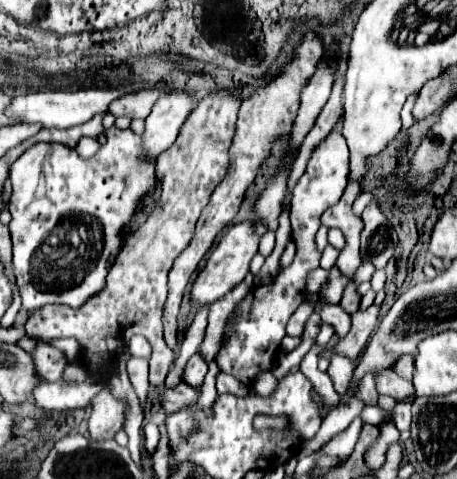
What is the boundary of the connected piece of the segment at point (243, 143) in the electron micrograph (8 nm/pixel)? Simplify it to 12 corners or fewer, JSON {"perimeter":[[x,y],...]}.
{"perimeter":[[307,33],[277,79],[239,109],[229,171],[169,271],[163,335],[177,345],[185,287],[239,211],[271,143],[297,117],[323,55]]}

